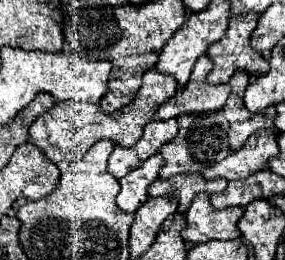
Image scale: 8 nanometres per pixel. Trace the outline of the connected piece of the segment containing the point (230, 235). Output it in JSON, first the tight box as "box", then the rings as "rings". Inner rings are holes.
{"box":[182,195,242,243],"rings":[[[198,195],[190,211],[186,213],[188,227],[182,231],[186,243],[206,243],[206,241],[234,241],[240,239],[240,229],[236,227],[238,219],[242,217],[242,207],[228,207],[228,209],[212,209],[208,195]]]}

